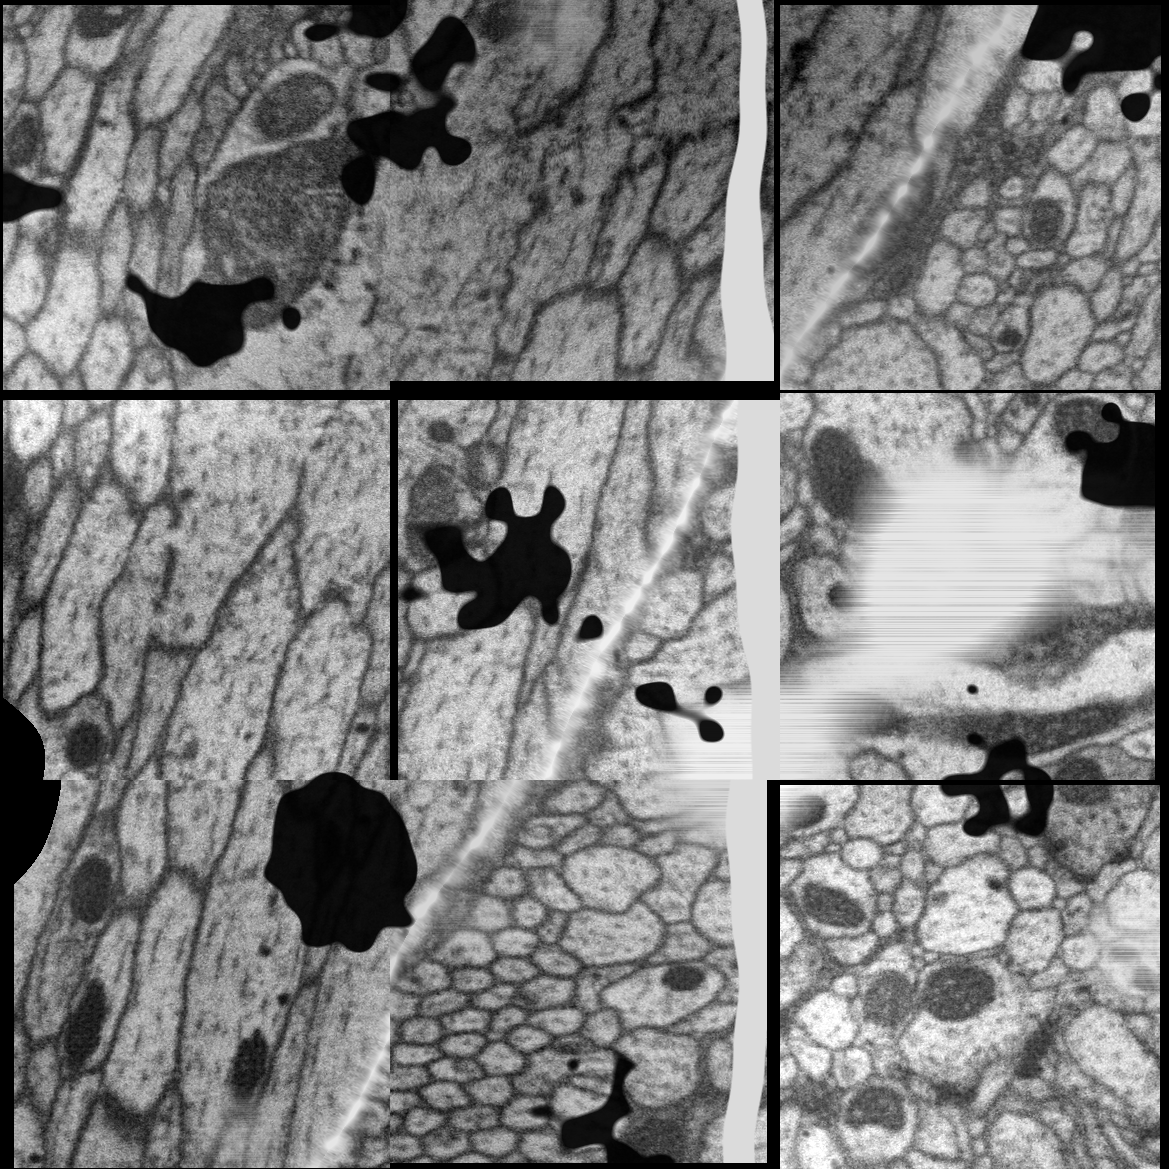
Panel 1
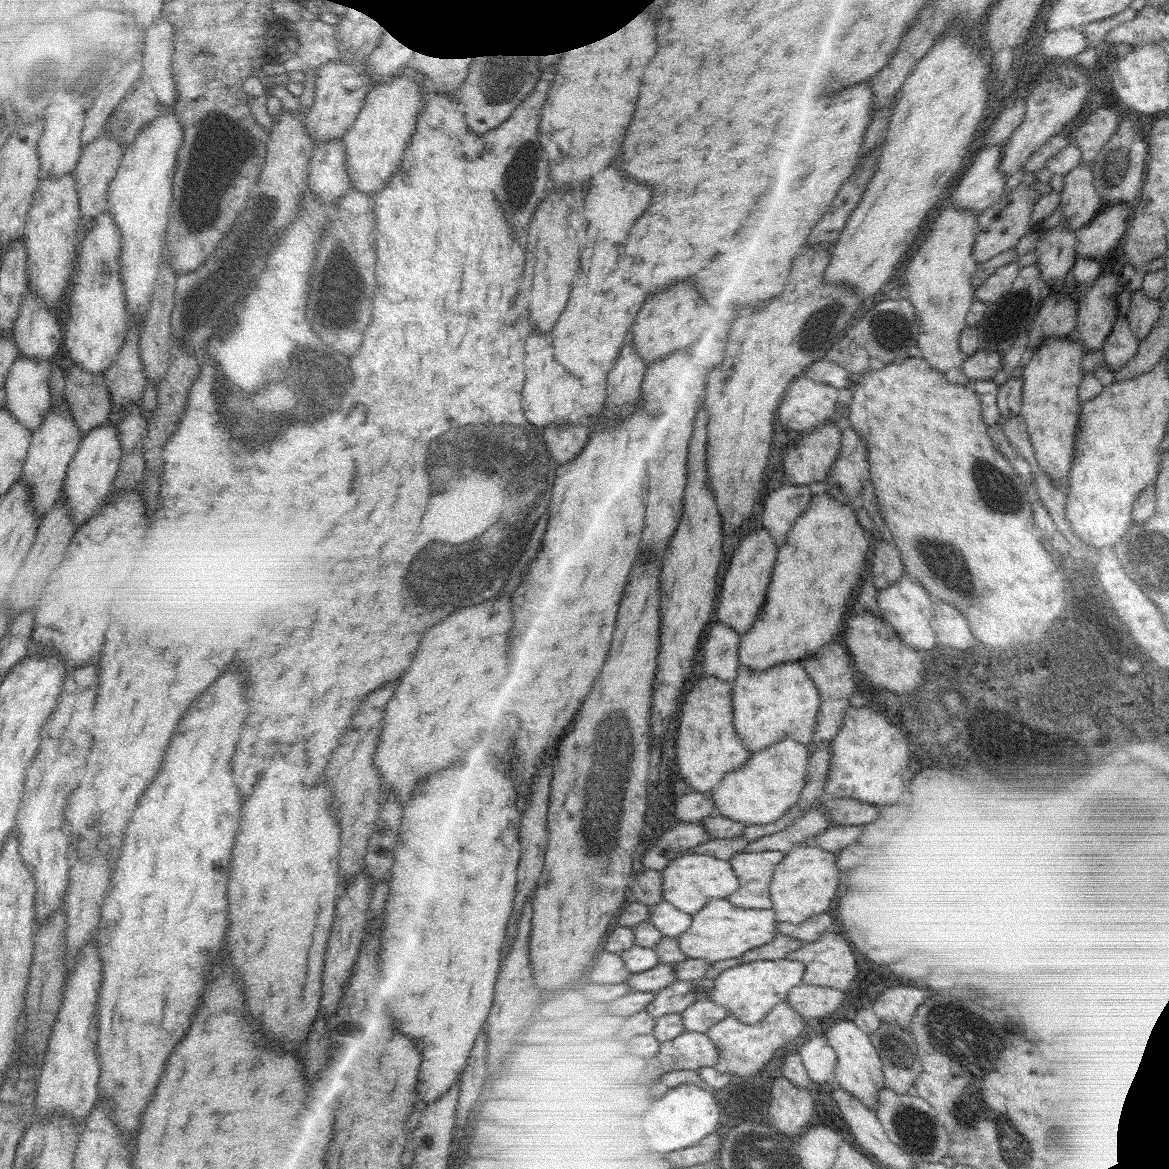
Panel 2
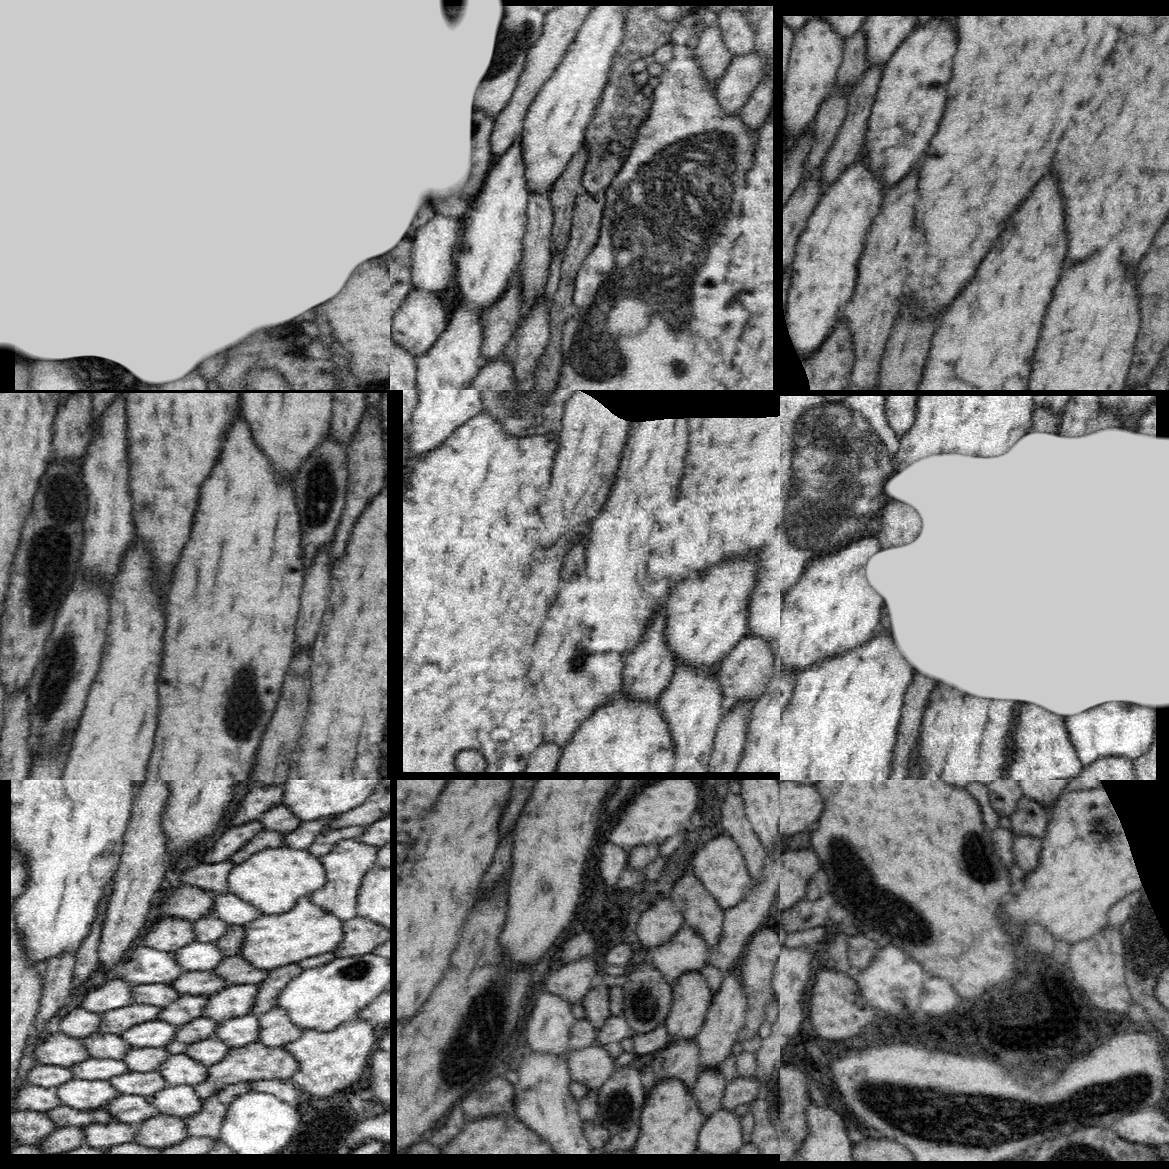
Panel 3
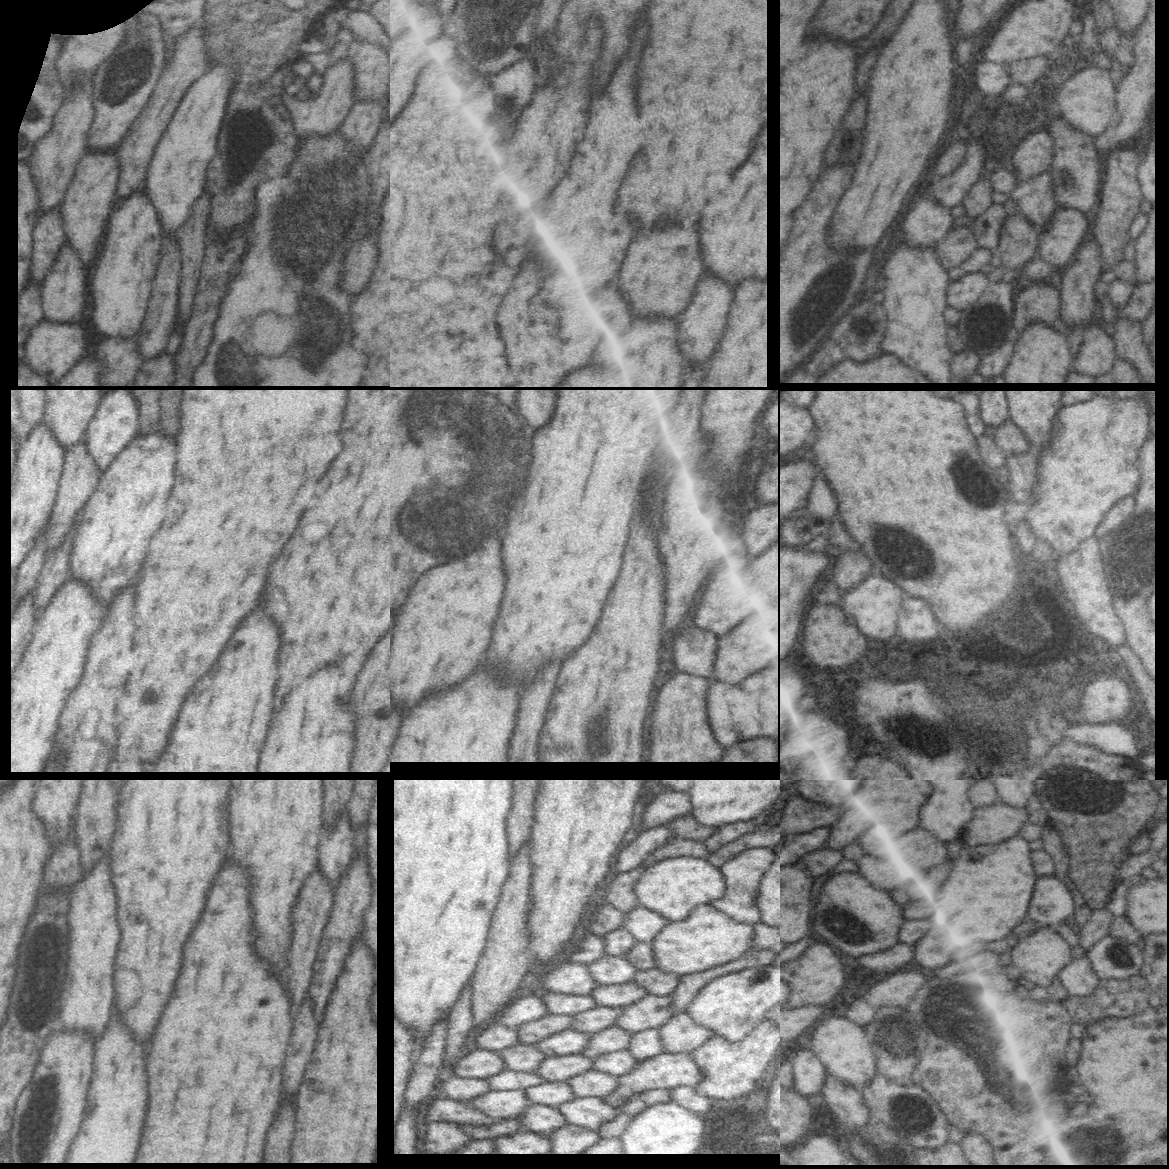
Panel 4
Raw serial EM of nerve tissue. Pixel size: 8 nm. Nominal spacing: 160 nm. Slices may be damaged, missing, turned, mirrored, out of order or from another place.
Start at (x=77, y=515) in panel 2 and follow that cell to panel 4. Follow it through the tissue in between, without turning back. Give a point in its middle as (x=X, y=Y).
(x=116, y=422)

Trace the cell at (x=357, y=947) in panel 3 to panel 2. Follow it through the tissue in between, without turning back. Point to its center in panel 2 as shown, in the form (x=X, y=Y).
(x=810, y=931)

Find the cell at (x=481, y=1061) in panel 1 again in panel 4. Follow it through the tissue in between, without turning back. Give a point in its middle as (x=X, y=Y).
(x=592, y=1083)

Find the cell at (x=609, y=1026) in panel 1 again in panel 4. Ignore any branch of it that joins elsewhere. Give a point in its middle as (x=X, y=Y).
(x=680, y=1034)

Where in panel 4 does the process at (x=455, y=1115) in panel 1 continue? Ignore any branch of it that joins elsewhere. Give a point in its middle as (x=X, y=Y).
(x=569, y=1142)

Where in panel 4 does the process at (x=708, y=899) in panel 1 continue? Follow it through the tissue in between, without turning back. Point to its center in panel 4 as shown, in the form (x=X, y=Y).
(x=782, y=907)

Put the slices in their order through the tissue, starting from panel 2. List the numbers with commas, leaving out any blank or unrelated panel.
2, 4, 3, 1

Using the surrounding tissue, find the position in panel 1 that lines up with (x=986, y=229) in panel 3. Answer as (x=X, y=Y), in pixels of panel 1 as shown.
(x=213, y=624)

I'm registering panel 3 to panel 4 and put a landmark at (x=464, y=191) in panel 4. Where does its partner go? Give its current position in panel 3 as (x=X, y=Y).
(x=485, y=567)

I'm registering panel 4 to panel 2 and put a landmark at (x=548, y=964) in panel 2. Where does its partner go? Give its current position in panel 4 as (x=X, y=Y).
(x=529, y=973)

